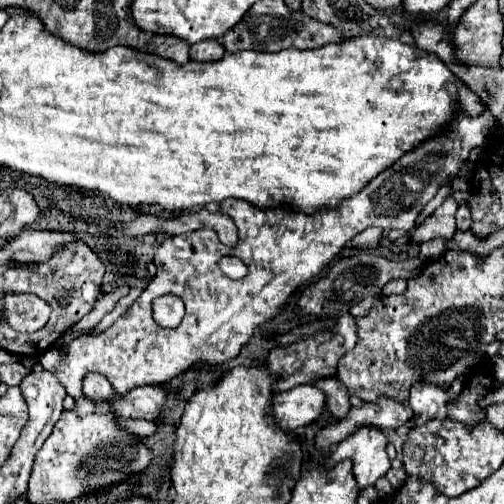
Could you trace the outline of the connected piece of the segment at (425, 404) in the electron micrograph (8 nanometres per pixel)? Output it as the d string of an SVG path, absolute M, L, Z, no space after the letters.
M416 384L410 392L410 406L412 406L412 426L422 426L428 420L444 420L446 418L446 402L452 396L446 388L436 388L434 384Z

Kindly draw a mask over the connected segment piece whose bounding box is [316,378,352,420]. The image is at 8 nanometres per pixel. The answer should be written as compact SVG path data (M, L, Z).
M328 378L328 380L320 380L320 384L316 384L318 388L322 388L326 392L326 406L330 410L330 414L336 420L346 418L346 414L350 412L352 404L350 404L350 394L348 388L344 388L344 384L336 378Z

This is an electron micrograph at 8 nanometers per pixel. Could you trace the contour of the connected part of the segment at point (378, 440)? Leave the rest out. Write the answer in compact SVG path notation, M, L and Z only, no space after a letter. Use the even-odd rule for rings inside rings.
M364 428L356 434L350 434L344 442L336 446L326 462L326 468L332 470L340 460L352 460L352 472L360 488L374 486L390 470L390 458L386 454L386 436L382 430Z

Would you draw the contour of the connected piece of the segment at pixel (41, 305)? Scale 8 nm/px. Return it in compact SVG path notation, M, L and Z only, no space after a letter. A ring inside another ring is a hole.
M10 294L4 298L4 316L12 328L20 332L36 332L48 322L50 310L48 304L34 294Z

